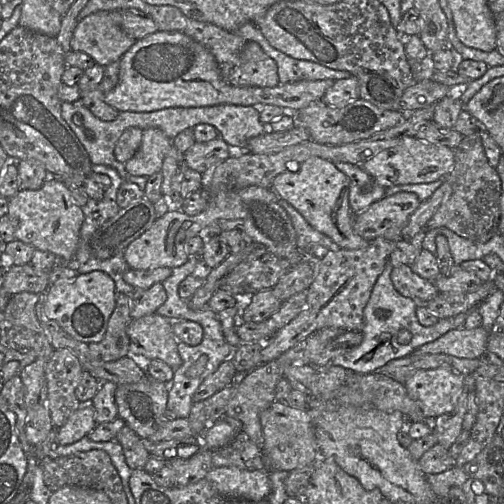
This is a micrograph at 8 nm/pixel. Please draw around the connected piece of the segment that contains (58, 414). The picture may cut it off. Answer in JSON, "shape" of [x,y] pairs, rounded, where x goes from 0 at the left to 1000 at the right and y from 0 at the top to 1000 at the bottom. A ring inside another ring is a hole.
{"shape":[[[135,690],[107,694],[89,726],[95,812],[107,849],[123,847],[139,823],[159,810],[149,774],[161,754],[163,736],[155,708]]]}

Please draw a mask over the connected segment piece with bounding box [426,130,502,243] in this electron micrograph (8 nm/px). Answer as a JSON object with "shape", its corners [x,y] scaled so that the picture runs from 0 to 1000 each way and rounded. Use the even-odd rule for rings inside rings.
{"shape":[[[950,258],[921,270],[903,296],[901,329],[883,355],[897,371],[895,387],[865,417],[845,454],[887,452],[940,480],[970,478],[988,462],[996,363],[984,335],[966,315]]]}

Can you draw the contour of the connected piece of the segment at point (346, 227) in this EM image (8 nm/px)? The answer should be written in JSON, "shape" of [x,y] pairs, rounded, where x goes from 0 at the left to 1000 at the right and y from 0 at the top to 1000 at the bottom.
{"shape":[[[615,312],[589,339],[569,337],[546,351],[540,375],[556,395],[575,403],[629,458],[655,470],[675,494],[720,496],[734,480],[700,454],[692,405],[692,353],[659,319]]]}

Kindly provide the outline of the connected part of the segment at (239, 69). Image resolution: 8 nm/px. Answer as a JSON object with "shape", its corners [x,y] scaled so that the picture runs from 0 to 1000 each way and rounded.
{"shape":[[[494,81],[476,103],[474,129],[462,135],[454,165],[468,173],[546,173],[556,167],[550,125],[510,83]]]}

